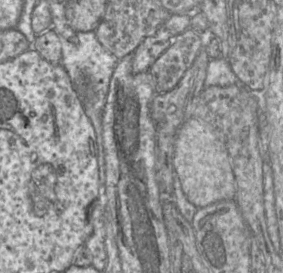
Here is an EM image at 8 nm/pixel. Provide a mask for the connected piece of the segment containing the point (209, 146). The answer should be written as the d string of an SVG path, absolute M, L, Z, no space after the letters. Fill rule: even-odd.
M191 117L178 129L174 141L173 168L186 198L198 209L236 197L235 177L227 149L211 126L199 119Z

